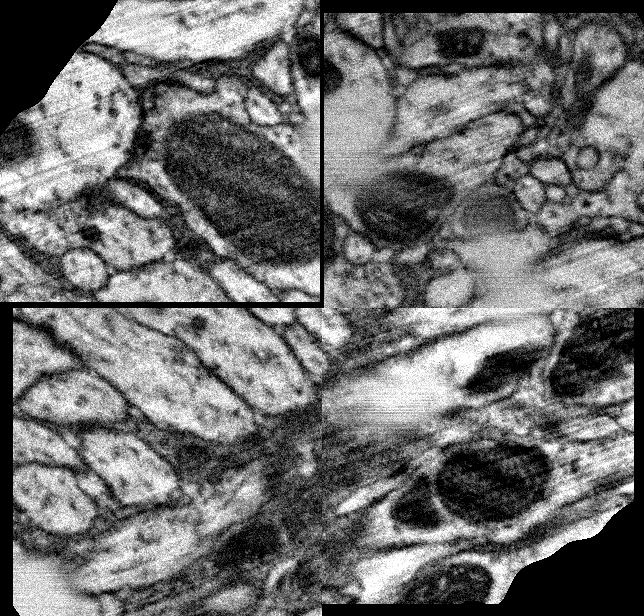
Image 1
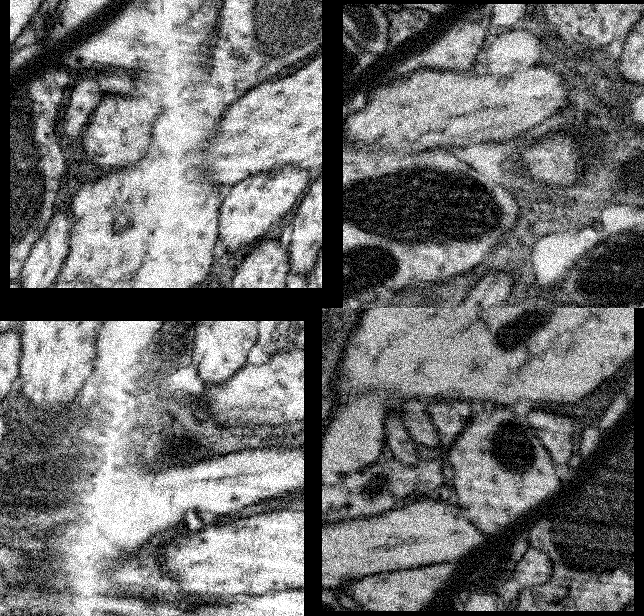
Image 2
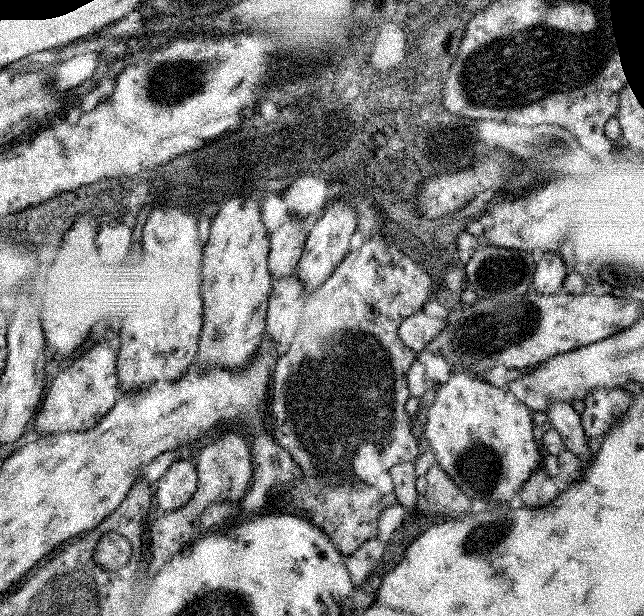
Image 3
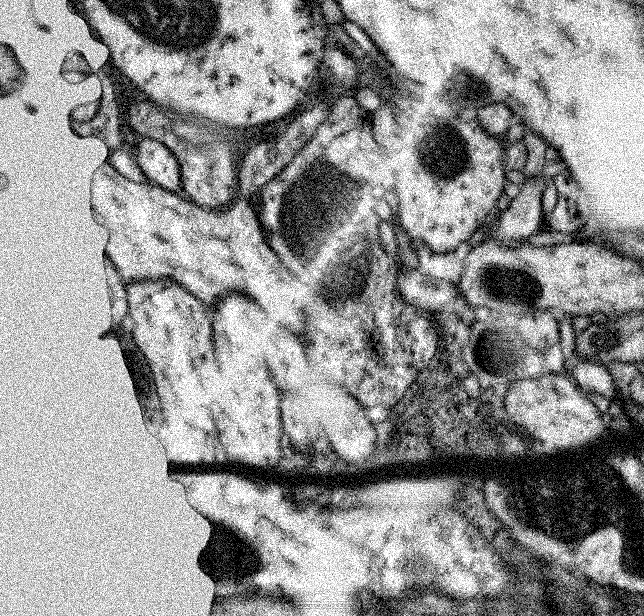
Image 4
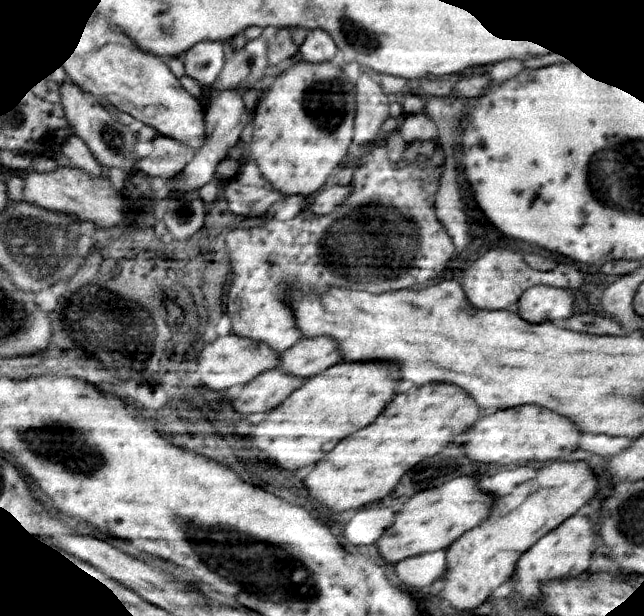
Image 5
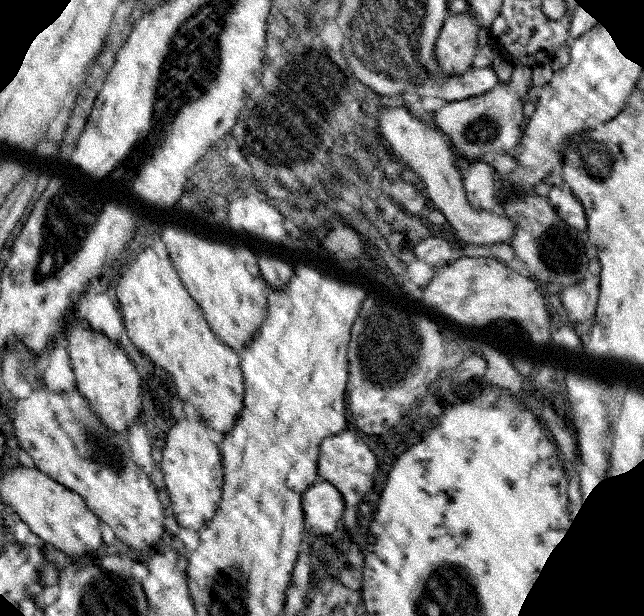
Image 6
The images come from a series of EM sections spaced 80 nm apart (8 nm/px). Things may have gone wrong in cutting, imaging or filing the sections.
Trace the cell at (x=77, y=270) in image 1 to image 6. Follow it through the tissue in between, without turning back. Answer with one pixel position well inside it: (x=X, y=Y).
(x=323, y=503)

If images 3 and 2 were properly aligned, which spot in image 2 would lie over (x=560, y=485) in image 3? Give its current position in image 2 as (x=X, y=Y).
(x=435, y=427)

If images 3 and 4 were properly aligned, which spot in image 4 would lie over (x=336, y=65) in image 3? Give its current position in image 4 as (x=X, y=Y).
(x=363, y=535)

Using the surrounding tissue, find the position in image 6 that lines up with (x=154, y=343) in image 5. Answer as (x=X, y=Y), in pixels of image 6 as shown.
(x=283, y=164)

